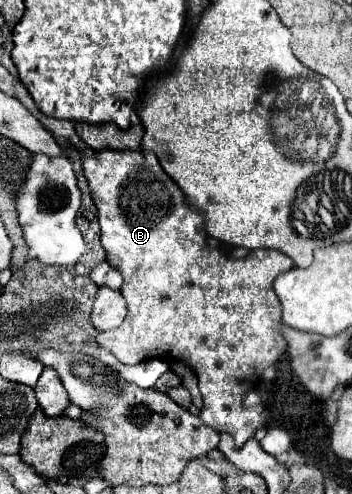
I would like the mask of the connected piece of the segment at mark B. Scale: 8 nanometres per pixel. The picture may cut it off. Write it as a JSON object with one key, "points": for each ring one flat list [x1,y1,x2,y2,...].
{"points":[[101,150,101,152,93,152,93,154,87,154,87,152,81,152,81,162,83,162,83,172,85,172,85,178,89,182,89,192,91,192,91,198,93,198,93,204,97,206,97,218,99,218,99,226,101,226,101,244,107,252,107,262,117,268,121,274,123,274,123,286,121,286,121,294,125,296,127,300,127,308,129,308,129,314,127,318,123,320,123,324,115,330,107,330,107,332,99,332,99,346,107,348,119,362,123,364,139,364,143,360,149,360,149,358,157,358,157,356,171,356,171,358,179,358,183,362,187,362,197,378,199,378,199,390,203,394,203,410,201,410,201,420,219,430,219,432,229,432,233,438,235,438,235,444,241,446,247,438,251,438,259,428,265,426,267,422,267,408,265,406,257,406,257,408,245,408,243,406,243,396,247,390,255,388,255,384,259,382,259,376,263,372,263,368,275,364,287,350,287,340,283,338,283,332,281,332,281,306,279,306,279,300,277,300,277,294,273,292,273,282,275,278,279,276,279,272,287,272,289,268,293,268,293,260,289,256,285,256,283,252,279,250,265,250,265,248,259,248,259,250,251,250,247,256,251,258,227,258,223,256,219,250,213,250,207,246,205,242,205,226,203,226,203,216,187,206,185,198,183,198,183,192,179,190,179,186,165,174,165,170,161,168,159,160,155,158,155,154,151,152,131,152,131,150,123,150,123,152,117,152,117,150]]}

